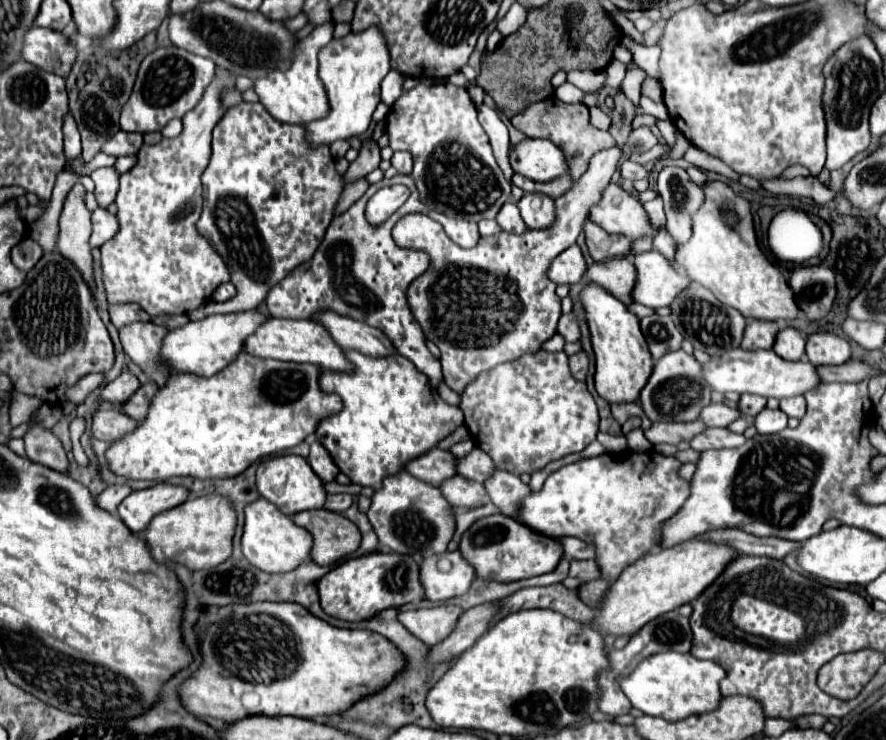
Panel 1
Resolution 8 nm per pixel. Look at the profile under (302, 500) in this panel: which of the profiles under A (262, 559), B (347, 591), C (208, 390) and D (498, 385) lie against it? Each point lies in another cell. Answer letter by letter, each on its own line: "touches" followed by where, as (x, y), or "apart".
A: touches (275, 506)
B: apart
C: touches (271, 455)
D: apart

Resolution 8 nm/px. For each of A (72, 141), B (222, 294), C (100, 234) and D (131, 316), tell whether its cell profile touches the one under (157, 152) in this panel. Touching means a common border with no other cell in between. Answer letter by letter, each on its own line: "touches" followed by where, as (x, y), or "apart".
A: apart
B: touches (218, 286)
C: touches (116, 231)
D: touches (133, 302)

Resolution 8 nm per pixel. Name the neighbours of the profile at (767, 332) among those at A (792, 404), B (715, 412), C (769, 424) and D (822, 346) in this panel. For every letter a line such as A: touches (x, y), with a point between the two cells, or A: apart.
A: apart
B: apart
C: apart
D: apart

